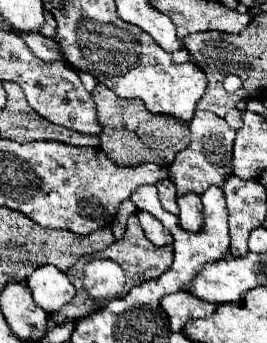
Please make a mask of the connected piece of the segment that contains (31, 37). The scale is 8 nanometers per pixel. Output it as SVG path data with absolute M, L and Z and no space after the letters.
M21 32L21 38L33 50L33 54L39 56L41 60L63 60L59 52L59 44L43 36L41 32Z

